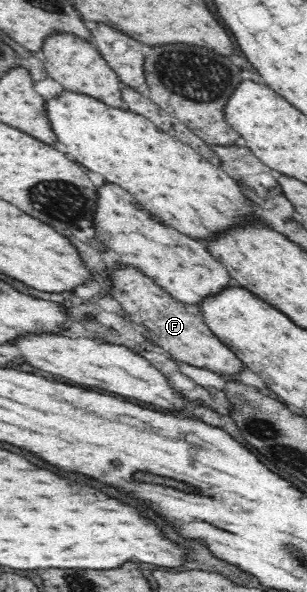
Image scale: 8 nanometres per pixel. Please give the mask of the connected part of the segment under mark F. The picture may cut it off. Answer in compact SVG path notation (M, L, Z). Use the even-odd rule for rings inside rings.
M122 265L112 269L109 279L112 284L111 297L130 314L132 321L143 325L157 345L162 345L162 353L186 365L207 369L221 377L232 377L232 381L244 373L246 364L212 332L199 307L178 302L152 278L133 267Z

